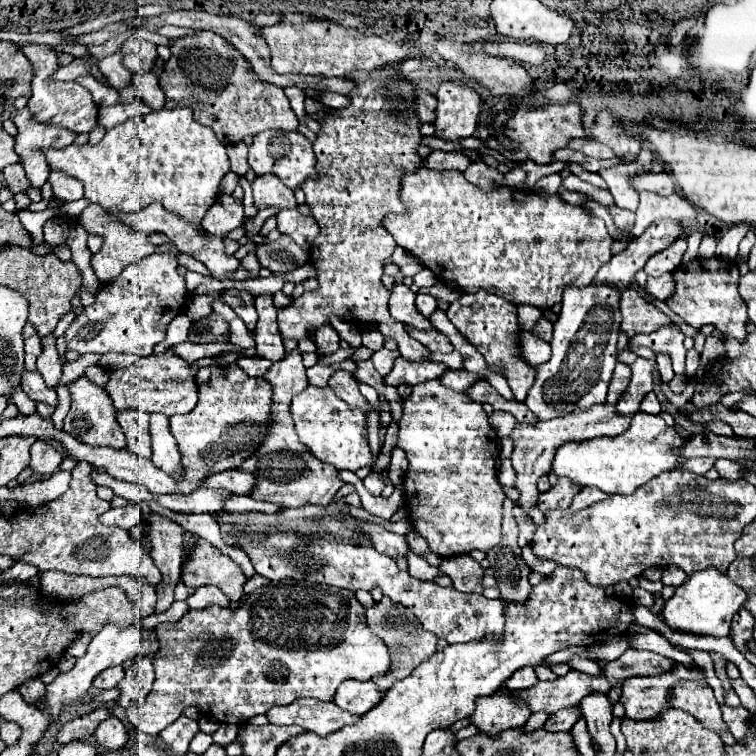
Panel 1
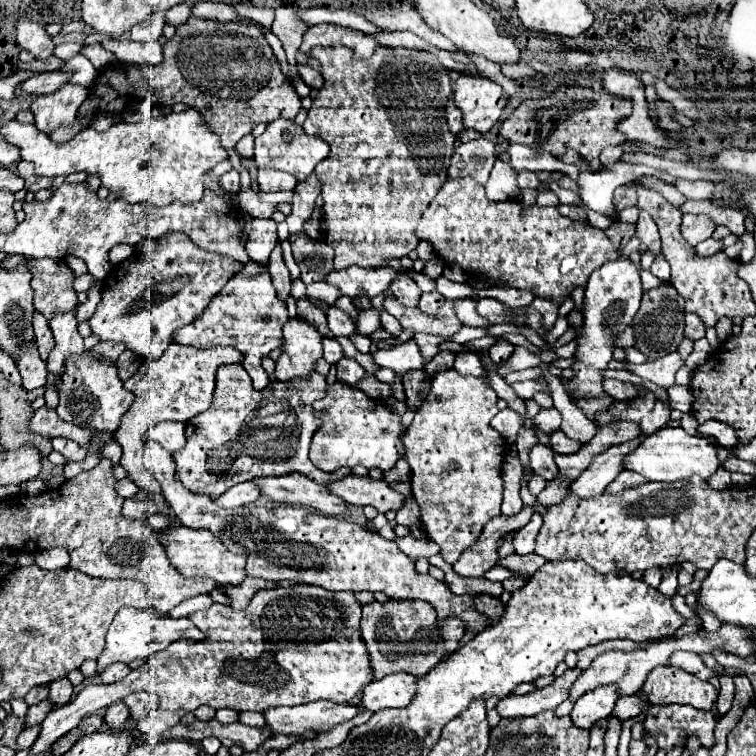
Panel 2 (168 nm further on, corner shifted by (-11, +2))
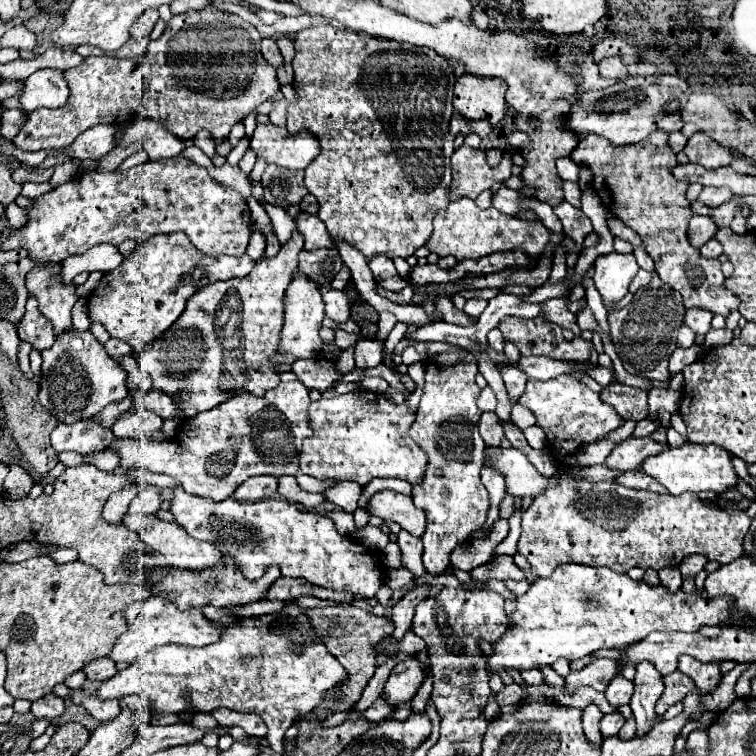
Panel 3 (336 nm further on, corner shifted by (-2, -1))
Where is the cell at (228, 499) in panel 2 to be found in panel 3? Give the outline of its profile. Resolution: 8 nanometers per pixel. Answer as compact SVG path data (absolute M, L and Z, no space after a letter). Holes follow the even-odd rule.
M254 476L236 488L232 498L240 502L254 502L254 500L270 498L276 494L276 482L278 482L276 476Z

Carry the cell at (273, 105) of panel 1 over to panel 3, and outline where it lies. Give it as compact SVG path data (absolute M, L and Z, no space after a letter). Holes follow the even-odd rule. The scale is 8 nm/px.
M206 6L200 12L188 12L182 16L180 26L172 32L172 20L158 40L150 40L142 58L120 60L106 56L90 56L80 66L64 72L70 86L70 100L64 108L50 110L40 108L28 116L20 134L12 140L20 150L62 150L68 148L84 130L96 124L128 124L136 118L166 120L168 130L178 138L194 138L198 130L208 130L216 144L228 140L230 128L242 122L250 112L280 92L276 68L272 68L260 52L260 32L236 14L226 14L214 6Z

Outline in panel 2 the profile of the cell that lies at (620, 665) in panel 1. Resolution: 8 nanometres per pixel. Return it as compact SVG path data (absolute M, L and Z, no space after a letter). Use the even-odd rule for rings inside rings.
M677 651L675 655L671 655L671 665L679 667L679 669L683 669L703 681L709 681L711 677L719 677L719 675L727 675L727 677L745 675L741 669L729 669L729 667L723 667L723 671L709 669L697 653L687 653L687 651Z

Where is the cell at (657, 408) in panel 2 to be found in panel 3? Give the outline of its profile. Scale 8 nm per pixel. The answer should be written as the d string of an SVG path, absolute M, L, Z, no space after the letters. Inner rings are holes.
M652 388L648 392L648 418L656 418L660 410L676 412L678 404L680 404L680 392Z

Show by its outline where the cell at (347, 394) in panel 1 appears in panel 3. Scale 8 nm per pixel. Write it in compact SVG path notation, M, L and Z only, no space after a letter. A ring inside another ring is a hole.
M344 350L342 356L336 360L336 372L340 376L346 376L348 372L354 370L354 358L352 358L352 350Z

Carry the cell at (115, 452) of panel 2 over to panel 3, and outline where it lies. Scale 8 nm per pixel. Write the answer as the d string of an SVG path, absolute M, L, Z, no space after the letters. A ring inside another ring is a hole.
M300 380L288 384L280 382L272 388L272 406L264 398L256 398L248 392L232 394L216 408L184 420L174 440L156 444L132 438L114 438L112 448L120 456L122 466L116 468L114 474L126 474L130 468L146 468L150 472L162 472L180 480L182 488L190 494L206 496L218 502L226 500L232 496L234 488L250 476L294 476L298 472L298 452L302 440L312 432L308 406L308 388Z

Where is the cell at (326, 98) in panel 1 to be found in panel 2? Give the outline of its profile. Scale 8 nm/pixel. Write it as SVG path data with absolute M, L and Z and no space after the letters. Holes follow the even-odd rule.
M297 63L297 69L299 69L301 79L303 79L309 87L313 87L313 89L319 89L319 87L321 87L323 77L321 77L321 73L319 73L317 69L311 69L311 67L307 67L307 65L299 65L299 63Z

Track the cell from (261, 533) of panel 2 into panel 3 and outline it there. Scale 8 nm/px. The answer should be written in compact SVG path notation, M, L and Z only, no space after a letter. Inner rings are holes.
M172 488L172 502L170 512L174 514L174 522L180 524L192 538L204 540L210 544L224 544L222 556L226 560L236 560L238 570L248 578L256 580L260 578L270 566L278 566L282 576L292 578L304 578L310 584L326 590L346 590L352 594L362 594L364 598L374 598L374 594L384 584L384 568L378 562L378 552L362 546L358 540L342 536L334 522L328 516L322 516L318 512L304 512L290 504L288 500L258 500L258 502L238 502L232 498L226 498L222 502L206 500L202 496L190 496L182 488Z

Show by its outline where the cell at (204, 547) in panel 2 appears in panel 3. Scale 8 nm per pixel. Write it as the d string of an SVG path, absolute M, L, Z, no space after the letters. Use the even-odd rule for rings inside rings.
M128 514L122 518L122 522L128 524L130 528L134 528L134 532L138 532L140 538L152 550L160 552L168 560L168 564L174 568L202 572L206 568L214 568L222 560L222 554L218 552L218 548L214 548L214 544L194 540L188 532L182 532L182 528L178 528L176 522L164 522L164 520L158 520L156 516L128 516Z

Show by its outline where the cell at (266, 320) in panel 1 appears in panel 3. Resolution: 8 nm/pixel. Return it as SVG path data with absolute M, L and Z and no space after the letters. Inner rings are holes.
M262 230L262 232L264 232L266 238L268 238L268 246L266 246L264 256L266 256L266 258L274 258L274 256L278 254L278 250L280 250L280 242L278 242L278 238L276 238L270 230Z

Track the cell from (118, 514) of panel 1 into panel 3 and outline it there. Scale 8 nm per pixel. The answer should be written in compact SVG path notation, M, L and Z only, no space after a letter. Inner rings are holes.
M146 486L132 502L128 514L154 514L162 504L160 488L158 486Z

